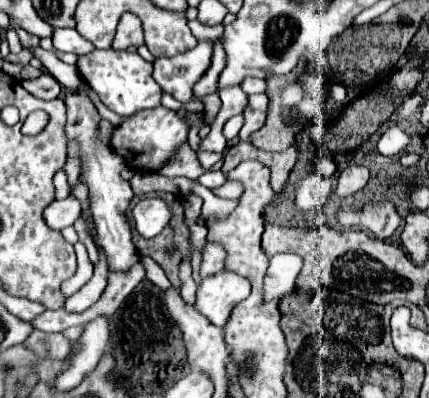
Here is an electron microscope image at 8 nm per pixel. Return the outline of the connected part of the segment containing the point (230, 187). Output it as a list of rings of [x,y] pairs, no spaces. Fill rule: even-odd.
[[[226,181],[222,187],[214,189],[214,195],[222,199],[238,199],[242,195],[242,187],[236,181]]]

